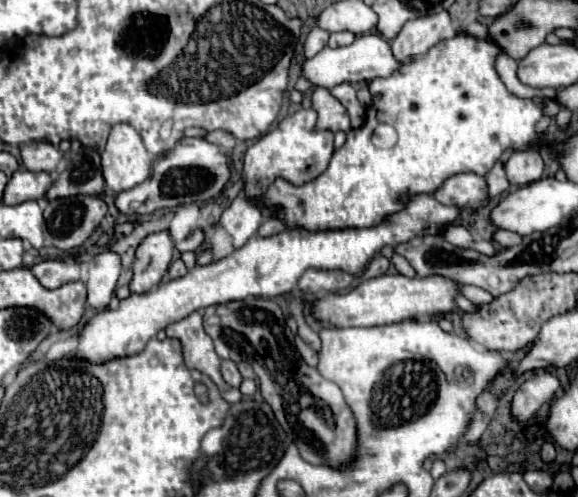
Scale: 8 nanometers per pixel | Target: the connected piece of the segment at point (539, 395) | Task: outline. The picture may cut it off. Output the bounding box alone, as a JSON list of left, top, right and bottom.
[513,372,561,420]

